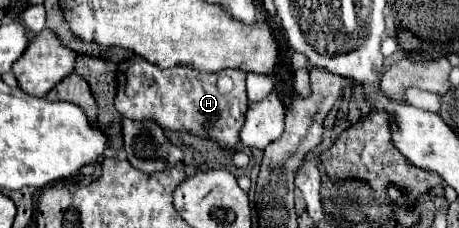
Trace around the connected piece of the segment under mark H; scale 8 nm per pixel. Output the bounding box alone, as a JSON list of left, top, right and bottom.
[115,56,247,154]

